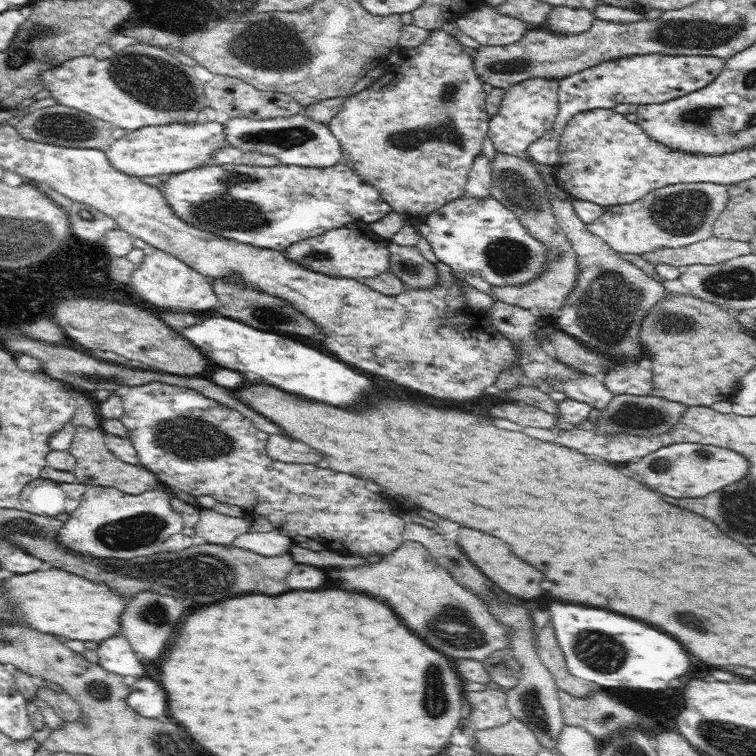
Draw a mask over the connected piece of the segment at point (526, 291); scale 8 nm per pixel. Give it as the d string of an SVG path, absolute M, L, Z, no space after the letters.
M568 240L568 244L570 244L570 248L546 248L546 250L550 250L549 260L546 260L544 272L536 280L518 286L492 286L496 298L499 301L526 309L538 307L541 316L552 317L550 310L564 306L568 294L578 282L578 269L582 268L582 266L577 266L579 256L576 256L576 251L572 248L572 241Z

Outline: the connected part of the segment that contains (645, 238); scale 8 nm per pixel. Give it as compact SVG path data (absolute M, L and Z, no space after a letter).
M680 183L650 191L635 203L607 207L587 229L619 254L680 248L712 237L713 224L728 202L726 185Z

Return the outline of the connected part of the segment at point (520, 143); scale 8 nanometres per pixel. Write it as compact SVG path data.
M528 79L523 83L505 89L501 105L496 113L491 113L487 136L492 140L494 149L505 155L526 158L530 145L544 136L554 124L559 113L558 83L561 80Z

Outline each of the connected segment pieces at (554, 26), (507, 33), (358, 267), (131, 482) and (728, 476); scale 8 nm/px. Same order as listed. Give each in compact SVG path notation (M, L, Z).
M554 7L544 28L556 34L576 35L586 33L594 20L595 16L585 8Z
M483 4L456 17L464 35L481 46L501 46L520 41L529 28L524 22L499 14L494 6Z
M332 228L320 236L296 241L284 249L284 258L300 264L317 274L330 277L362 280L385 273L390 268L389 239L377 235L372 230Z
M86 426L75 427L76 432L68 451L76 459L76 466L72 472L76 475L77 482L84 485L95 485L98 488L111 487L128 495L137 495L148 492L149 489L161 489L163 484L156 478L152 471L143 465L126 463L107 447L106 435L101 428L90 429Z
M678 442L658 448L644 458L632 460L632 464L624 464L640 484L672 496L672 498L700 498L708 496L710 492L720 491L720 488L742 480L749 472L748 459L740 453L712 444L698 444L698 442Z

